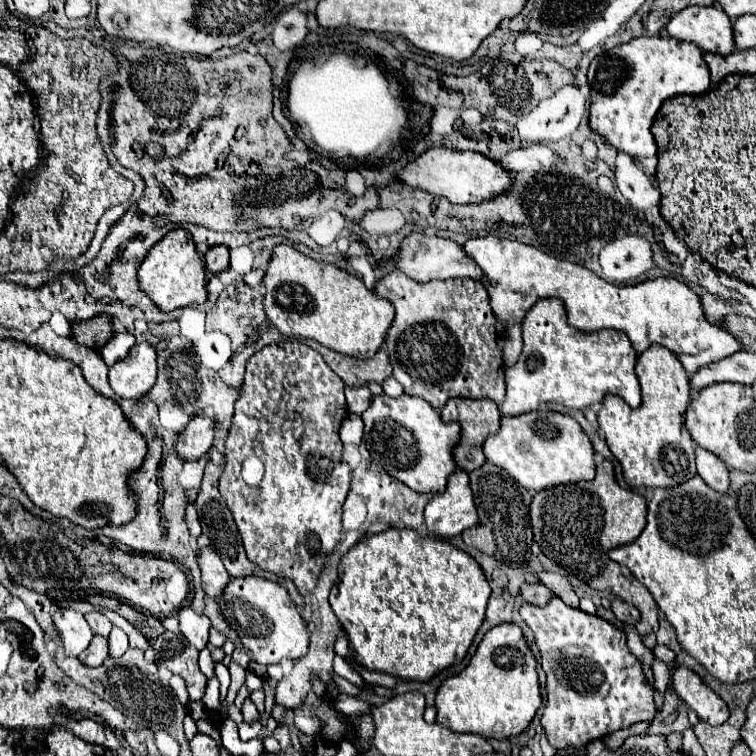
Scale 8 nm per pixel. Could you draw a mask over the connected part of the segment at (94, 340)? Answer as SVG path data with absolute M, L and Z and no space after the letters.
M96 315L88 321L72 323L72 339L90 349L102 347L112 337L112 323L108 315Z

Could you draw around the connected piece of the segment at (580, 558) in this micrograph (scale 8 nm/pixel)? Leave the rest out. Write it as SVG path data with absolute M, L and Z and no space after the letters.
M610 461L596 467L596 477L592 481L556 485L536 493L530 505L530 523L534 541L546 557L588 583L592 589L610 591L632 603L642 615L642 621L636 625L642 637L658 631L658 607L650 591L646 591L634 577L624 577L622 567L608 557L610 549L634 541L646 525L646 499L636 491L618 487Z

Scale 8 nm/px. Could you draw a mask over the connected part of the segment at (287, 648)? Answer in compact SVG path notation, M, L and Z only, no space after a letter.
M232 577L222 597L218 597L218 605L224 621L238 633L254 663L268 667L282 659L300 659L308 653L306 623L302 623L296 605L282 585L262 577Z

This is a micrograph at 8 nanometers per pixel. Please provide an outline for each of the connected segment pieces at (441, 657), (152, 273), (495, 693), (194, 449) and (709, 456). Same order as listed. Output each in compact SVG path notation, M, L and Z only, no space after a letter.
M388 527L386 531L382 533L376 533L376 535L370 535L368 539L362 539L358 541L340 561L338 565L338 581L330 593L330 605L332 605L332 611L336 613L342 629L346 631L348 635L348 641L350 641L350 649L354 653L354 659L370 669L370 671L378 671L378 673L388 673L396 679L404 679L404 681L430 681L438 671L454 665L454 663L460 663L466 653L468 653L468 647L472 645L472 639L478 631L478 627L482 625L484 621L484 611L486 611L486 603L488 603L488 597L490 597L490 587L488 587L488 581L480 569L480 565L464 551L456 549L454 545L450 543L444 543L444 541L438 541L438 539L432 539L432 537L420 537L416 531L412 529L406 529L406 527Z
M184 229L170 231L164 239L160 239L146 255L142 265L138 267L138 285L142 293L146 293L158 309L170 313L174 309L186 305L198 305L206 301L206 267L202 257L196 253L192 235Z
M504 623L490 629L468 667L446 679L436 693L436 723L458 733L478 733L488 739L520 735L542 705L536 661L518 625Z
M192 417L188 427L176 439L178 457L184 461L196 461L208 453L214 441L214 427L216 421L212 417Z
M696 447L696 471L708 487L718 493L728 491L728 467L710 451Z

